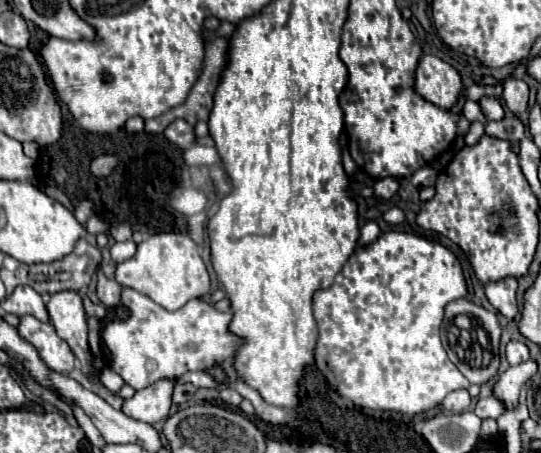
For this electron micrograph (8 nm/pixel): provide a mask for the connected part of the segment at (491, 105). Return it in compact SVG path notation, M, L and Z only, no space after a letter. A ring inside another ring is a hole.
M494 97L480 99L480 107L482 107L482 113L486 115L486 121L494 121L494 119L502 119L504 117L504 107Z

